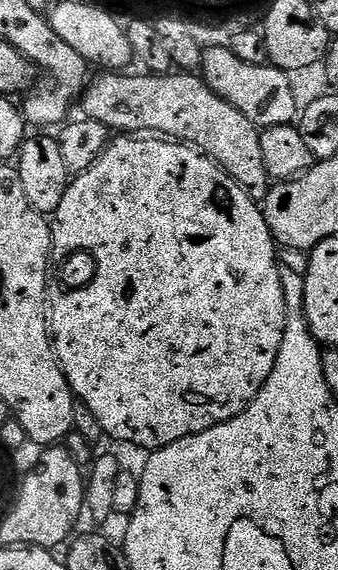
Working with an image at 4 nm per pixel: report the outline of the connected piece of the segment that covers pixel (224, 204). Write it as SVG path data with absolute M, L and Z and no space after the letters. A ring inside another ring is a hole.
M120 134L109 143L108 149L102 154L102 158L98 162L94 162L94 166L90 166L90 170L79 173L69 183L66 194L62 198L62 206L58 206L58 210L51 217L50 223L52 226L52 260L55 263L64 264L67 260L82 255L83 252L88 256L92 256L93 262L96 263L96 273L93 274L92 281L85 288L76 288L73 292L68 292L65 296L58 297L57 300L55 297L51 301L50 331L56 350L56 359L59 360L60 369L64 371L64 376L68 379L68 385L72 387L72 395L76 397L79 403L84 404L92 411L94 417L101 423L105 437L111 438L113 436L114 439L121 440L124 444L133 444L136 448L148 448L147 450L165 448L182 438L197 436L199 432L205 432L214 426L224 424L227 420L232 420L238 414L242 414L246 410L246 406L250 406L252 399L262 390L266 378L270 378L270 374L274 370L274 362L278 362L278 350L282 346L282 334L286 330L288 307L286 306L286 294L280 277L282 264L281 261L276 261L278 245L270 234L270 226L266 226L266 218L261 205L252 199L252 195L230 173L191 144L177 142L171 138L149 138L144 134Z

